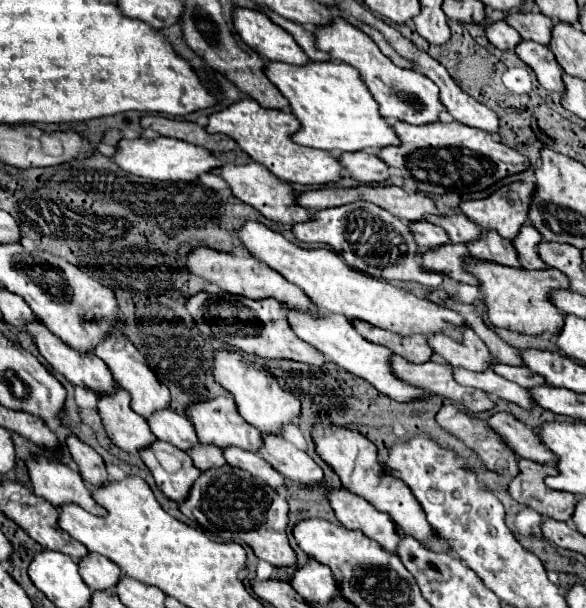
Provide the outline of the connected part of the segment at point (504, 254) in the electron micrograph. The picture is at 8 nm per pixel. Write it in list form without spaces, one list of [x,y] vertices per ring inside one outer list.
[[[494,230],[484,232],[478,240],[468,242],[466,246],[474,258],[492,260],[498,264],[508,264],[508,266],[520,266],[516,260],[516,250],[512,248],[512,242],[502,238]]]

